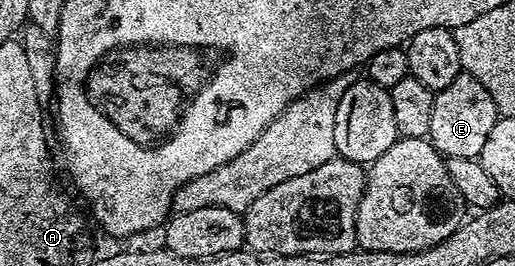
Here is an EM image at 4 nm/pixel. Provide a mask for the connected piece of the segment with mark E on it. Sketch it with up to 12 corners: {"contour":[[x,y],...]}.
{"contour":[[460,72],[432,104],[438,153],[477,159],[499,112]]}

